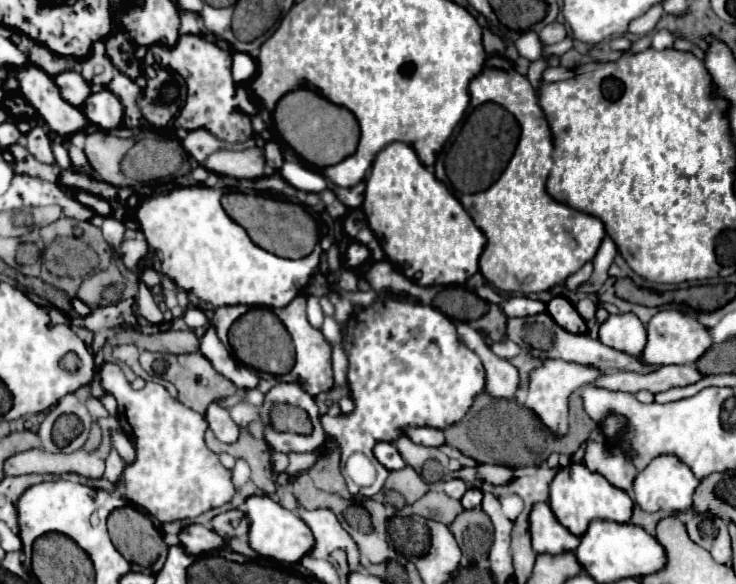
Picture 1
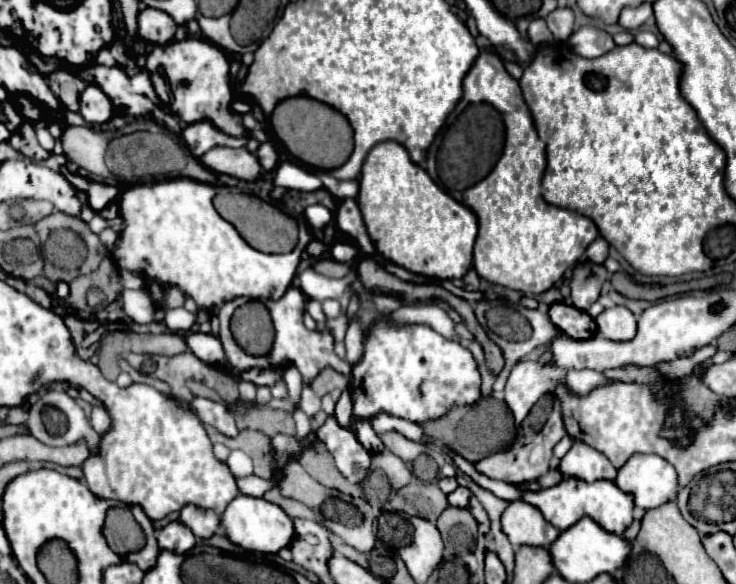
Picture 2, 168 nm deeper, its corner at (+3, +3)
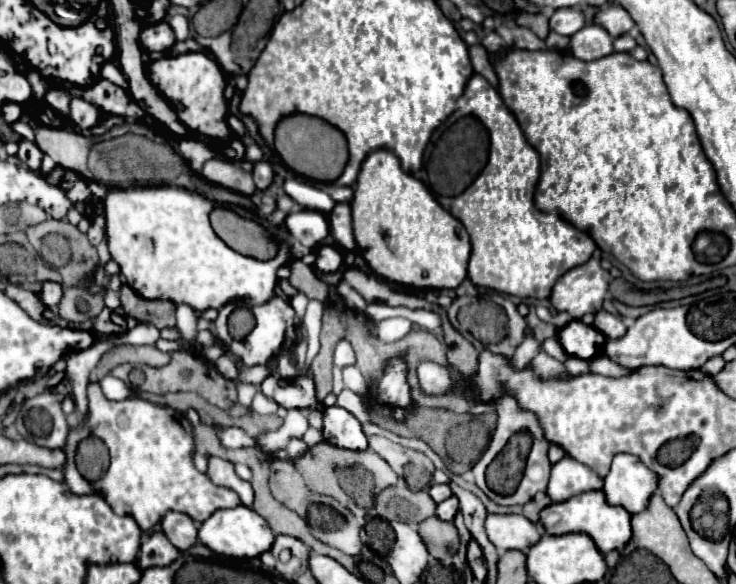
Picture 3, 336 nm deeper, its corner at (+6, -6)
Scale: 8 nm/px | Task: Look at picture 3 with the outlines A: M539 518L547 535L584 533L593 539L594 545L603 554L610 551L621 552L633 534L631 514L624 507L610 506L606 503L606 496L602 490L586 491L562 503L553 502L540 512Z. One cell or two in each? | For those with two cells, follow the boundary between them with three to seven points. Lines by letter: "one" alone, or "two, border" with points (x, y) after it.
A: one

